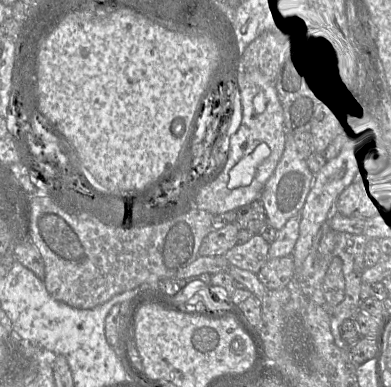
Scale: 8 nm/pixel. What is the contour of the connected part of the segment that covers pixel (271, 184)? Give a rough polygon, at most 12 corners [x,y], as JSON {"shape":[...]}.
{"shape":[[286,134],[260,195],[280,230],[304,207],[314,174]]}

